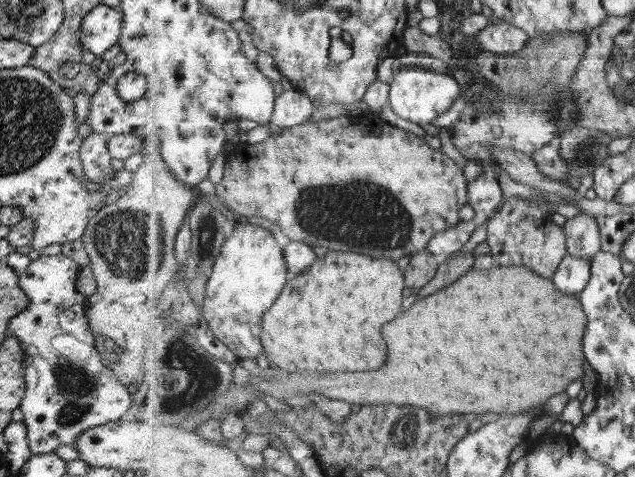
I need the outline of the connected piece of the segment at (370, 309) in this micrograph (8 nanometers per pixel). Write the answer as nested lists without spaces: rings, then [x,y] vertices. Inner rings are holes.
[[[329,251],[322,259],[318,259],[314,265],[297,275],[294,279],[290,279],[285,287],[283,294],[274,303],[274,306],[264,314],[263,317],[263,333],[262,340],[265,347],[266,357],[269,362],[275,364],[278,368],[289,372],[311,371],[311,372],[348,372],[355,374],[358,372],[370,372],[381,369],[388,359],[388,345],[384,341],[383,327],[398,317],[398,313],[402,311],[402,300],[404,299],[405,271],[400,271],[394,260],[375,259],[368,255],[361,255],[347,252]]]

